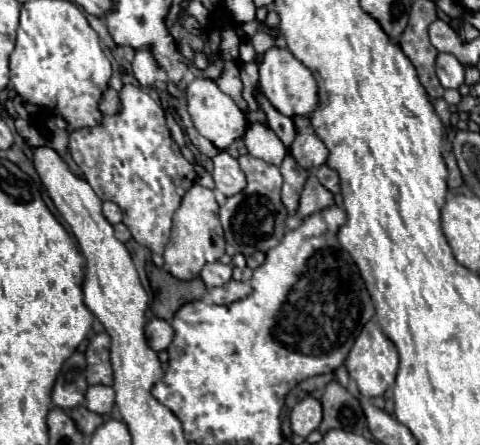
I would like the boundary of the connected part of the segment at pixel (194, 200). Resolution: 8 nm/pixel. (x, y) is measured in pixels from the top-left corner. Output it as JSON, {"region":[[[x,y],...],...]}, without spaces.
{"region":[[[193,184],[189,194],[181,200],[181,206],[177,208],[177,214],[173,216],[173,230],[171,240],[163,252],[167,270],[179,278],[179,280],[193,280],[199,276],[201,268],[207,262],[215,262],[225,254],[225,240],[223,240],[223,228],[217,214],[219,206],[215,202],[213,190],[203,188],[199,184]]]}

